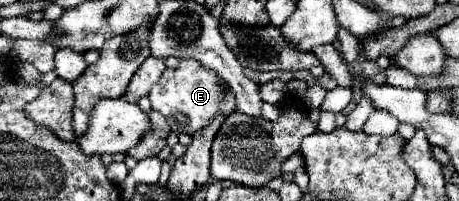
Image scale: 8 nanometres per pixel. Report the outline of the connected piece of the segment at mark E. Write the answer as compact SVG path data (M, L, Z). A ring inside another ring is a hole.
M182 59L182 65L178 65L176 69L166 69L148 97L152 101L152 109L160 111L166 117L174 133L194 135L196 131L210 125L216 115L228 117L236 111L234 93L224 83L224 79L214 73L214 69L206 69L194 59Z

